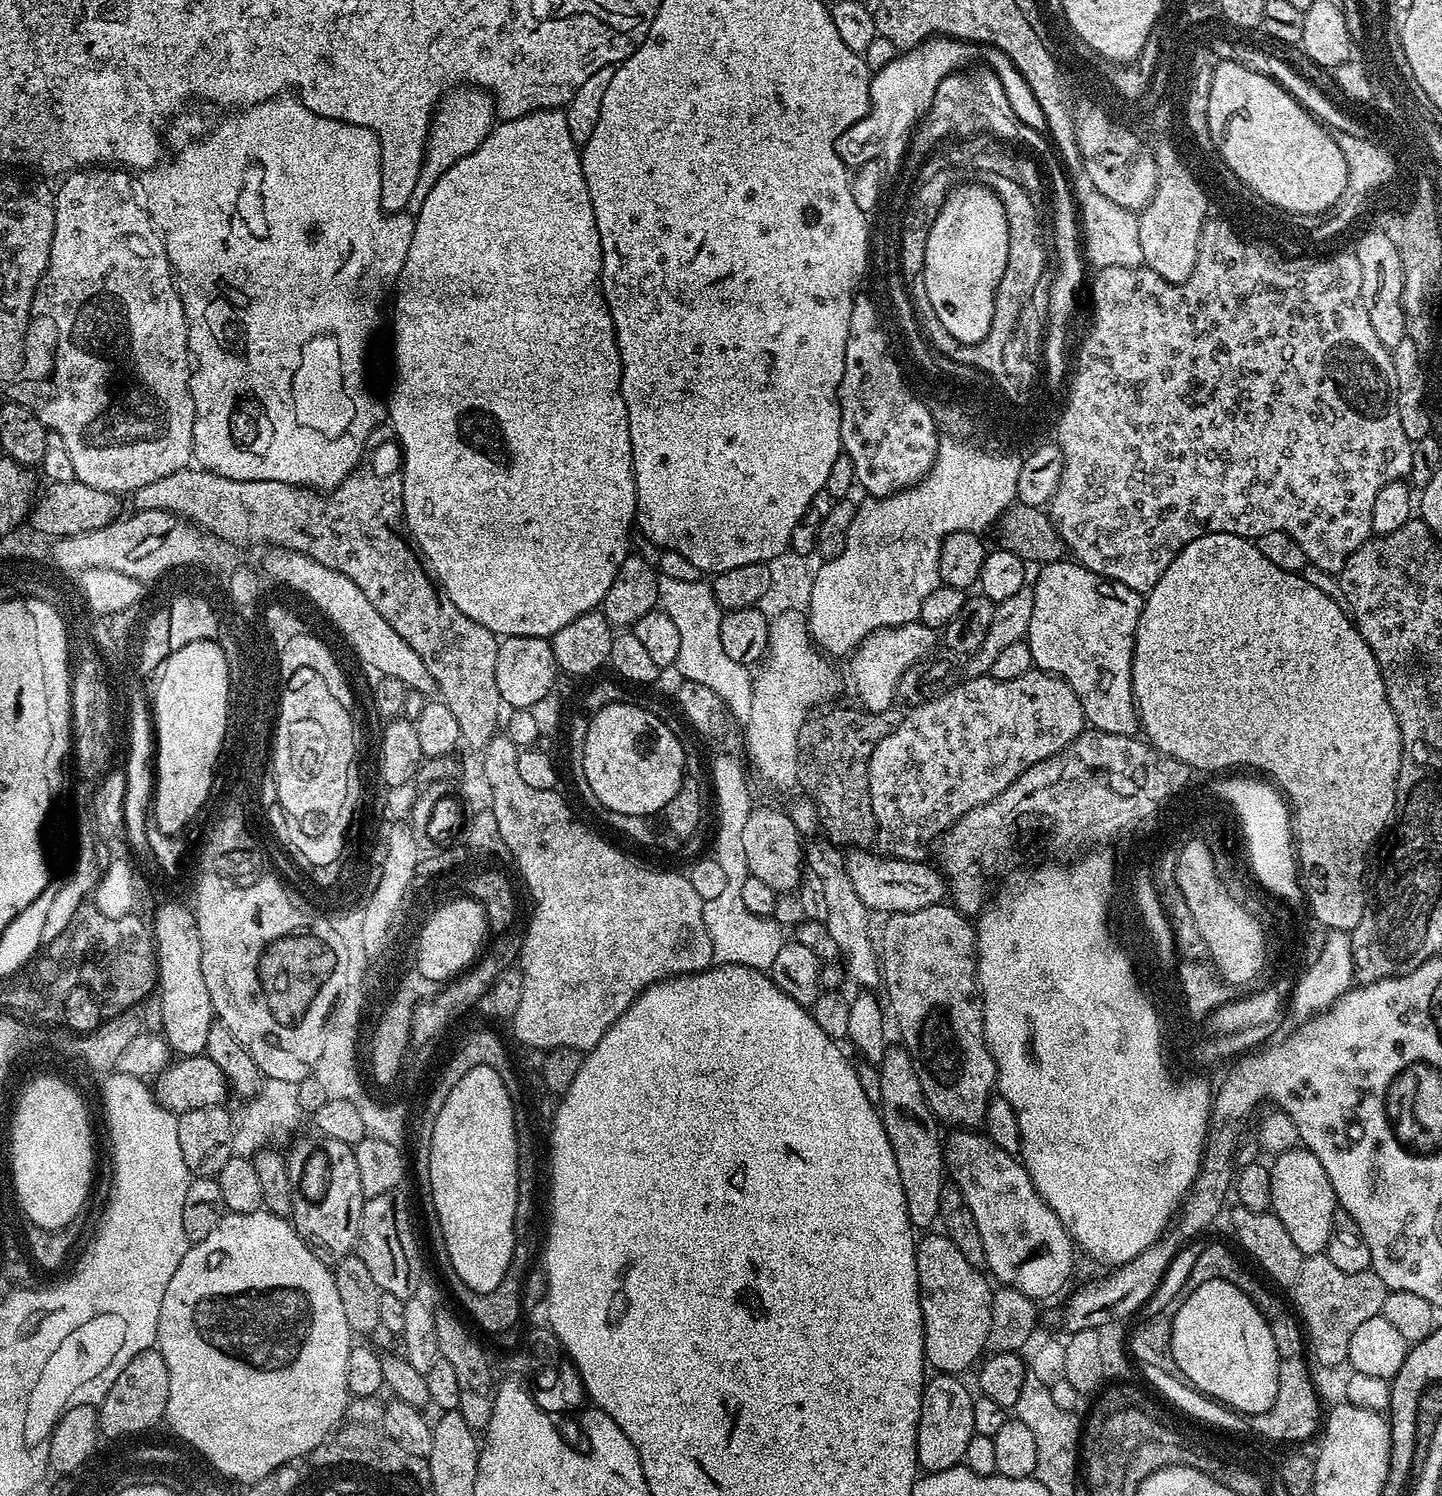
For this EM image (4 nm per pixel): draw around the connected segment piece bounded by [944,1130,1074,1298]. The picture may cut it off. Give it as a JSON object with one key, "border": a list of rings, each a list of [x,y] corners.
{"border":[[[956,1130],[953,1136],[947,1137],[944,1144],[944,1163],[947,1165],[946,1172],[950,1177],[951,1183],[958,1186],[958,1190],[962,1190],[962,1196],[966,1202],[966,1206],[970,1206],[970,1214],[974,1214],[974,1222],[978,1226],[978,1234],[982,1234],[982,1248],[986,1250],[986,1262],[990,1272],[1000,1279],[1001,1285],[1018,1290],[1022,1294],[1033,1298],[1041,1298],[1040,1296],[1052,1296],[1064,1283],[1068,1280],[1068,1275],[1072,1272],[1072,1252],[1074,1253],[1074,1241],[1068,1235],[1064,1224],[1056,1215],[1052,1213],[1052,1209],[1044,1203],[1044,1200],[1036,1192],[1036,1187],[1032,1184],[1030,1174],[1024,1169],[1023,1163],[1013,1153],[1002,1150],[1002,1146],[998,1146],[989,1138],[987,1134],[980,1130]]]}

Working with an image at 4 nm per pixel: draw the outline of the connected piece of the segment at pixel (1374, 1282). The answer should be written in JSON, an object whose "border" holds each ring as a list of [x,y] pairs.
{"border":[[[1327,1254],[1304,1257],[1294,1291],[1295,1311],[1306,1333],[1306,1352],[1319,1367],[1338,1367],[1347,1361],[1354,1330],[1370,1322],[1370,1318],[1381,1315],[1384,1299],[1390,1293],[1375,1272],[1346,1274],[1330,1262]]]}

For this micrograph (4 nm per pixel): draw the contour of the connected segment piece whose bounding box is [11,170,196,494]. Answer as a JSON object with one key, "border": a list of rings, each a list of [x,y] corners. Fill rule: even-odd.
{"border":[[[73,170],[61,179],[64,181],[60,189],[54,192],[56,217],[48,259],[48,269],[62,272],[62,278],[66,276],[66,284],[72,286],[72,290],[66,292],[72,292],[74,298],[82,298],[82,326],[74,326],[74,340],[78,340],[78,344],[94,344],[94,348],[100,348],[100,352],[94,354],[100,356],[80,356],[78,382],[72,382],[72,378],[60,378],[60,370],[22,368],[24,381],[13,386],[11,399],[30,409],[47,431],[62,434],[66,451],[74,462],[76,479],[86,486],[94,486],[94,490],[131,494],[193,463],[192,439],[196,417],[192,397],[194,364],[188,350],[188,319],[184,313],[184,302],[163,247],[147,235],[140,240],[98,240],[104,192],[100,192],[96,184],[110,183],[106,172]],[[88,178],[96,178],[96,182],[88,186]]]}

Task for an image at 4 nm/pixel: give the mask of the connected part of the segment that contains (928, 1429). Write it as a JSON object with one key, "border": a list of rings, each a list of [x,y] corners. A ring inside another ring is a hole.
{"border":[[[940,1374],[935,1377],[937,1380],[929,1379],[924,1385],[924,1401],[922,1402],[922,1410],[920,1411],[920,1421],[918,1422],[918,1434],[916,1435],[916,1462],[917,1465],[925,1473],[929,1472],[941,1472],[947,1468],[957,1467],[963,1461],[966,1454],[966,1446],[970,1446],[970,1438],[974,1434],[974,1410],[972,1409],[972,1401],[974,1399],[973,1393],[968,1393],[968,1388],[963,1384],[963,1379],[957,1378],[952,1374]]]}

